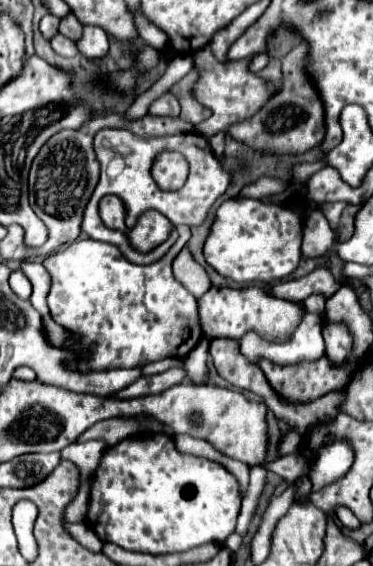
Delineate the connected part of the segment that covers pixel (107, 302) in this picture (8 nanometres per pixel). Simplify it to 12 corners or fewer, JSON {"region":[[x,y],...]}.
{"region":[[75,240],[43,260],[67,366],[185,358],[203,334],[171,272]]}

